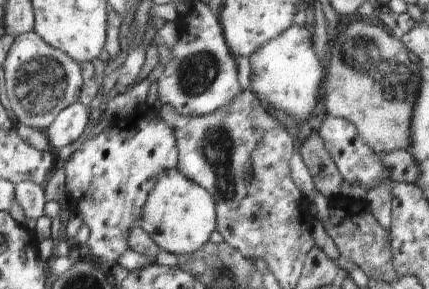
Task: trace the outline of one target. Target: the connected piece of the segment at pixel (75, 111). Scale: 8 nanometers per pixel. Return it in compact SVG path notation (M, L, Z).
M78 101L60 111L45 131L50 150L57 153L62 147L76 141L88 125L89 114L88 108Z

